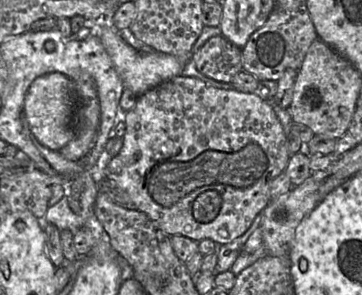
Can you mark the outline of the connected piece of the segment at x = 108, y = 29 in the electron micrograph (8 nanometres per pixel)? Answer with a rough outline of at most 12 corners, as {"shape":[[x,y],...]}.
{"shape":[[95,23],[124,87],[138,96],[182,75],[191,55],[134,49]]}

